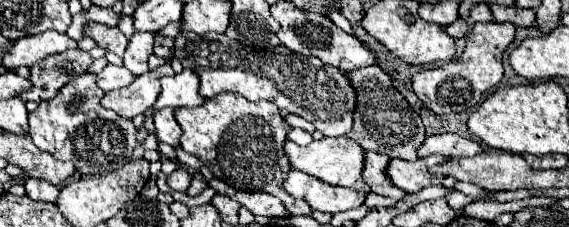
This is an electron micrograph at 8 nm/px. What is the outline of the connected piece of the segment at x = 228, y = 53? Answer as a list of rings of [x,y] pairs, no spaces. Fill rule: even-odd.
[[[192,34],[174,36],[174,58],[200,78],[200,94],[212,98],[222,92],[236,92],[246,100],[270,100],[316,126],[324,136],[344,136],[352,128],[356,94],[344,78],[344,72],[324,66],[318,58],[296,54],[284,46],[254,48],[228,38],[226,34]]]

